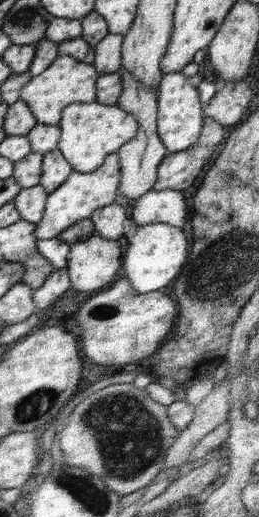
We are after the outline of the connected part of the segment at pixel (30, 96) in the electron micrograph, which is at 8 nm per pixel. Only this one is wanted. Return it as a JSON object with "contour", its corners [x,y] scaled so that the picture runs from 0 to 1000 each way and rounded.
{"contour":[[[228,104],[166,141],[124,149],[81,172],[85,191],[147,238],[228,242],[236,217],[274,199],[359,199],[371,195],[371,159],[382,139],[359,124],[320,122],[270,106]]]}

